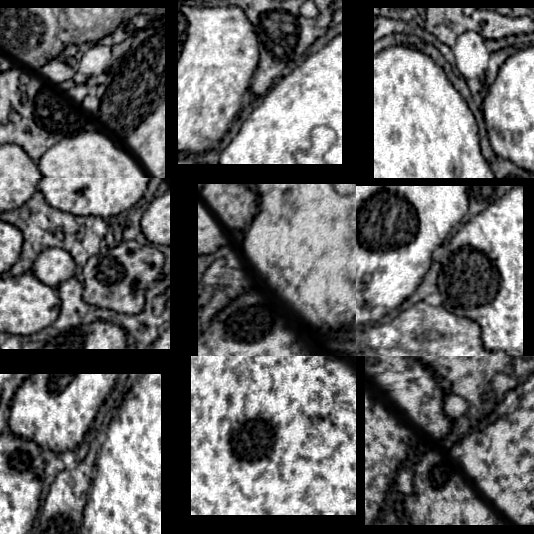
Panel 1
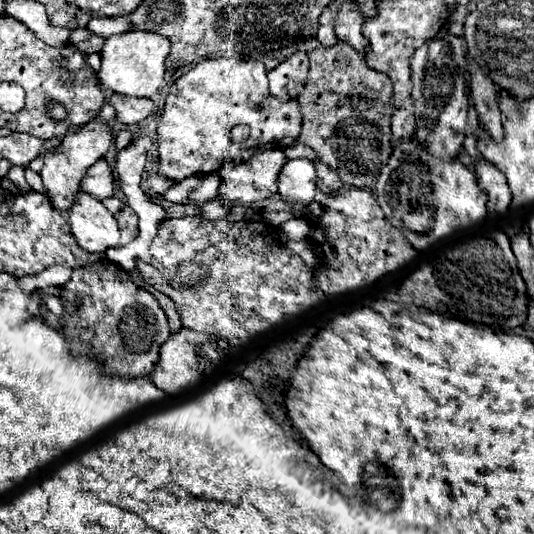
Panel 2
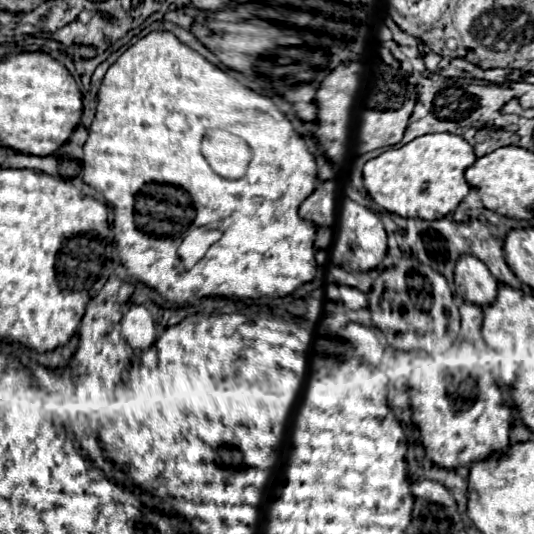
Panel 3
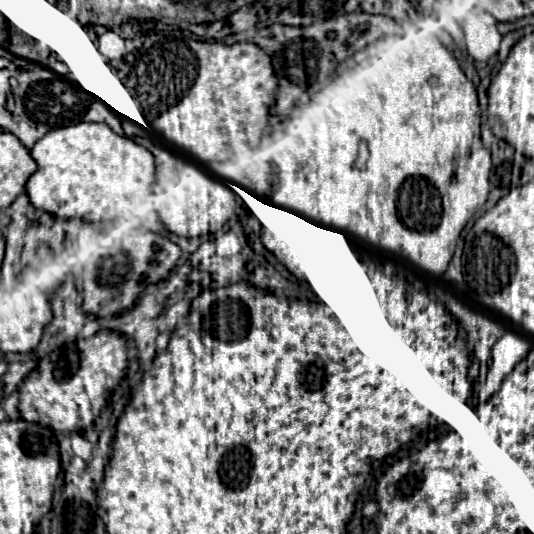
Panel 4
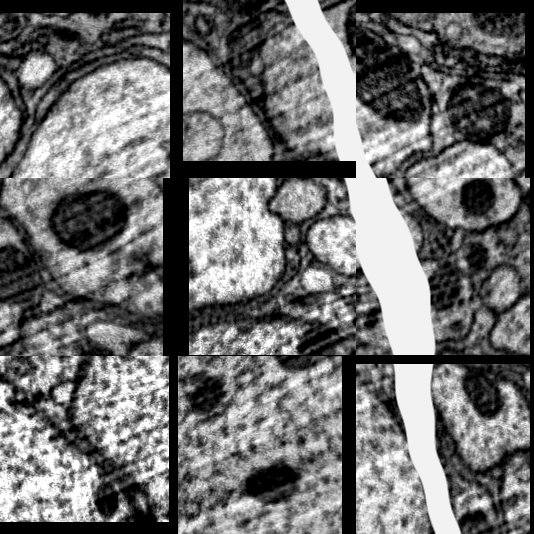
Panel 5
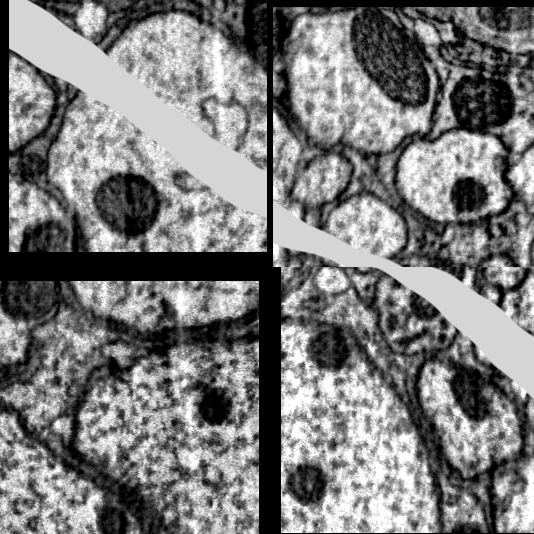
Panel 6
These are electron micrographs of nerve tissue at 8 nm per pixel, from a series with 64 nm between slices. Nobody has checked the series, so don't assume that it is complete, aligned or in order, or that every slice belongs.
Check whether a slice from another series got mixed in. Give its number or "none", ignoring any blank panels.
2

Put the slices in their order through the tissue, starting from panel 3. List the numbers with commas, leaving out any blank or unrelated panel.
3, 5, 6, 1, 4

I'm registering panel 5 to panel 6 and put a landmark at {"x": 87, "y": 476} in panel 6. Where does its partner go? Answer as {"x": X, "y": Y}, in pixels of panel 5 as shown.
{"x": 83, "y": 448}

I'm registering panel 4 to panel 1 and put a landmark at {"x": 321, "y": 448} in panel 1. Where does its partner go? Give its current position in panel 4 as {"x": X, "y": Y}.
{"x": 286, "y": 482}

